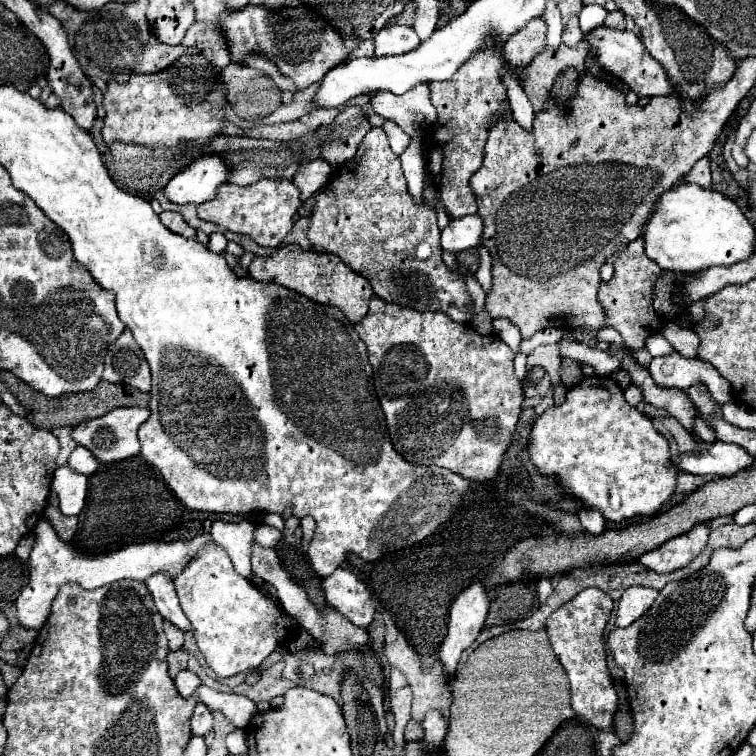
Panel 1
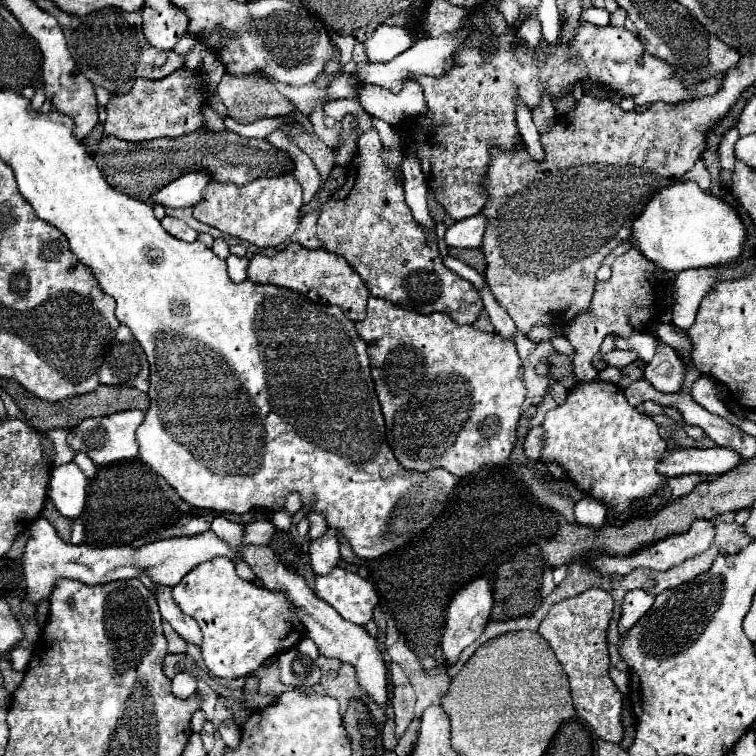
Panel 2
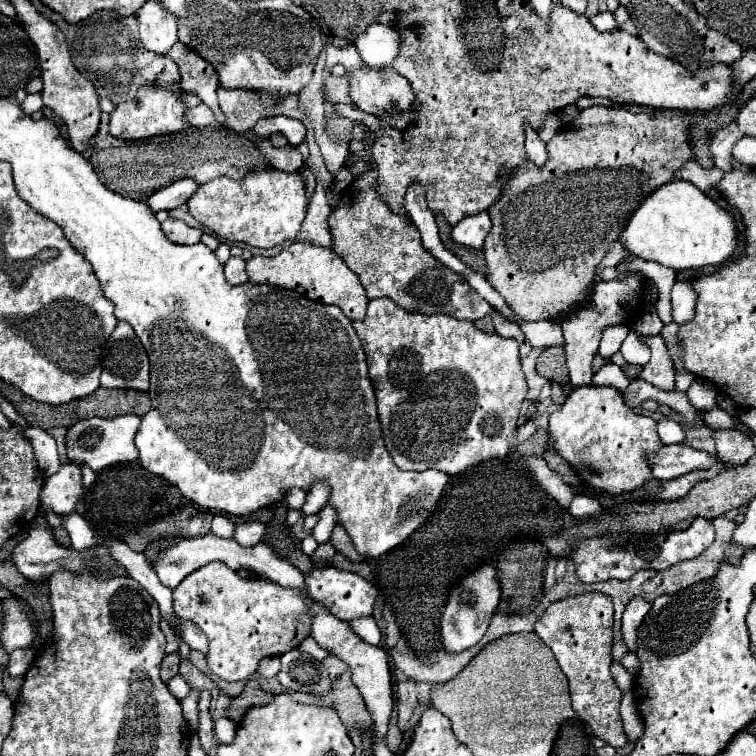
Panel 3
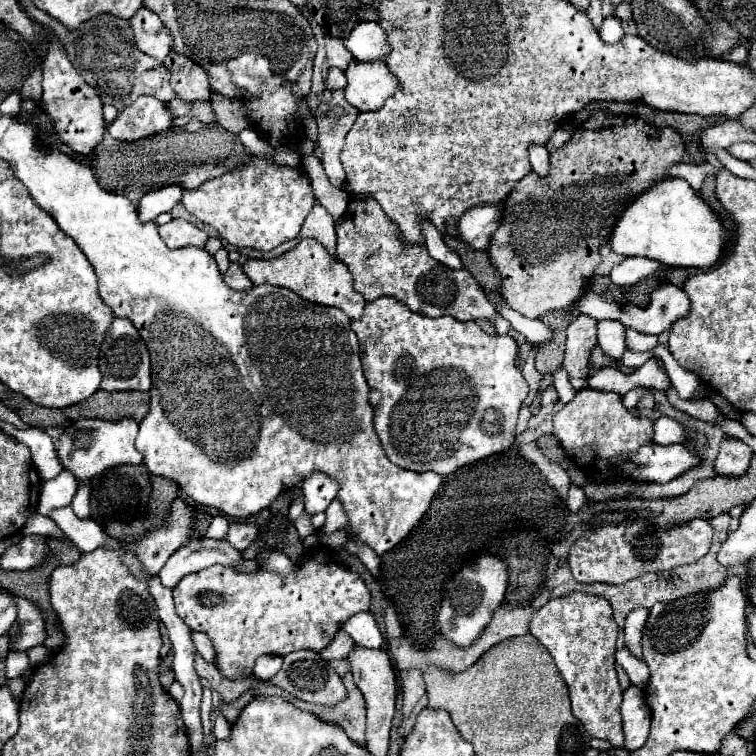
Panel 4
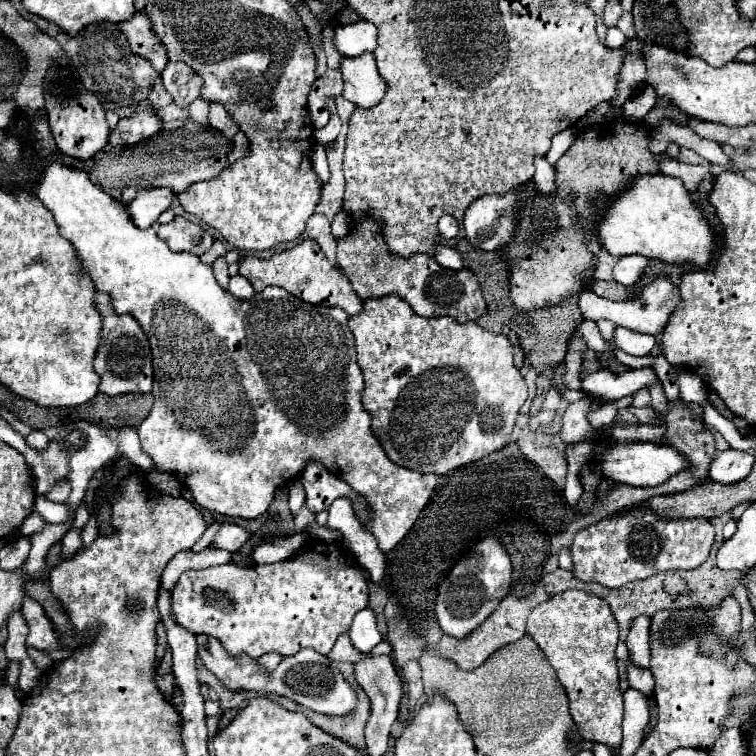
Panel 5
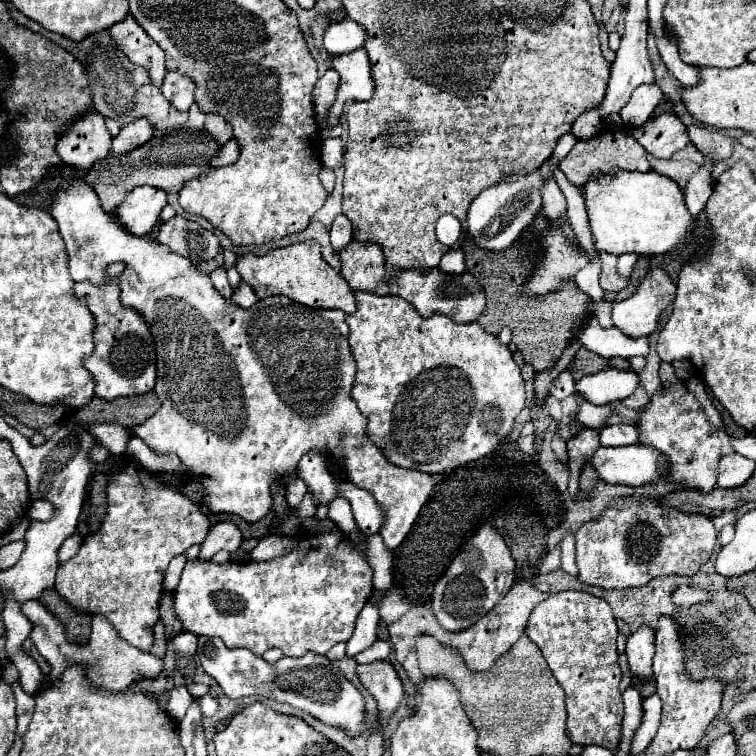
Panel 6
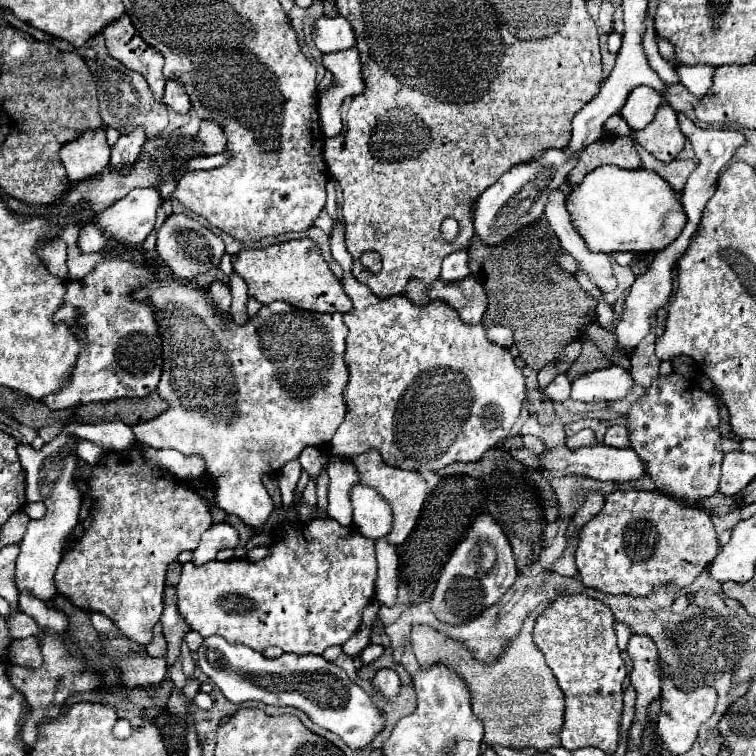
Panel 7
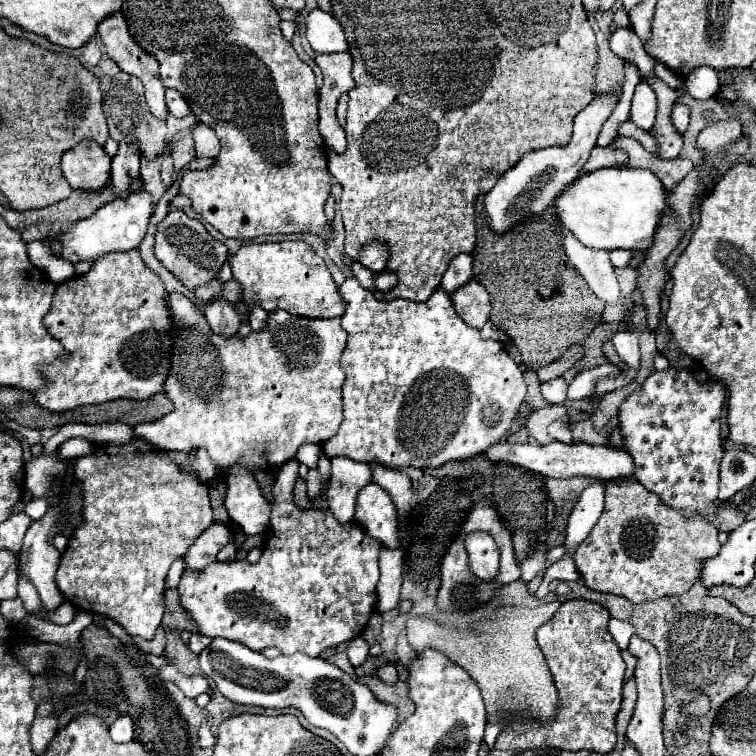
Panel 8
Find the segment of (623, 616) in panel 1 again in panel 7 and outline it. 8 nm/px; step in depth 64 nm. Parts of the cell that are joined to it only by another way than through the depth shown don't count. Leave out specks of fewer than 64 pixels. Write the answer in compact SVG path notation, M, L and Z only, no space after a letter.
M646 634L642 636L630 636L628 642L628 656L632 660L632 686L638 692L638 700L636 700L636 720L630 728L630 740L638 746L640 738L642 738L642 730L648 724L648 704L660 696L660 676L658 676L658 648L654 646L652 638L646 638Z

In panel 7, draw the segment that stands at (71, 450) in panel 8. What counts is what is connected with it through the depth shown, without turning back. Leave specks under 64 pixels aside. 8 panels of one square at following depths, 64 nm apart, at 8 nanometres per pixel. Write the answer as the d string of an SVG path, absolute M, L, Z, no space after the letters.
M82 440L78 446L76 446L76 452L82 456L84 462L88 464L98 464L102 458L104 458L104 450L100 446L96 446L94 442L88 442L88 440Z

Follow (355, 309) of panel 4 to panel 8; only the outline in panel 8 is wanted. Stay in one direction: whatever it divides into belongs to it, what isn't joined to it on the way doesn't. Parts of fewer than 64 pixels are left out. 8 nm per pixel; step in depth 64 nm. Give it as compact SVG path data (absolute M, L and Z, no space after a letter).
M274 242L274 244L244 244L228 258L234 280L242 284L244 302L248 308L262 306L266 312L284 308L294 316L334 318L342 316L346 300L338 292L332 274L324 260L310 248L308 242Z

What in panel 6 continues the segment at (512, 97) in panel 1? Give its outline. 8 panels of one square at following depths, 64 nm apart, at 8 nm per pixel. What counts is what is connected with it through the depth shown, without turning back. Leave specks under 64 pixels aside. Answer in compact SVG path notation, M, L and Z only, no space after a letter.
M546 178L546 182L542 182L542 200L544 212L552 222L558 222L560 216L566 218L566 200L556 184L556 178Z

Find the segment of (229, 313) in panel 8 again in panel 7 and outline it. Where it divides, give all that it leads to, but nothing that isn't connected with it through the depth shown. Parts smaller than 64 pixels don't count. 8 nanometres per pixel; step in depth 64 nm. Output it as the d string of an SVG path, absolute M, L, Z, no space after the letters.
M214 280L212 286L210 286L210 292L212 292L212 300L216 300L216 304L220 306L218 310L220 310L220 312L228 312L228 310L230 310L230 302L232 302L228 284L224 284L224 282L220 282L220 280Z

